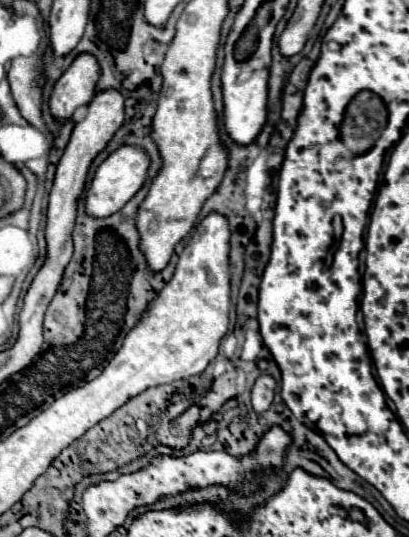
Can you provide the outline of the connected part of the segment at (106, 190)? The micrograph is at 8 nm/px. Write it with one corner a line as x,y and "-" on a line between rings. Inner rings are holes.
130,145
116,149
96,169
92,185
86,191
86,213
92,217
108,217
108,215
120,211
120,207
124,207
136,195
136,191
142,187
142,183
146,179
148,165
150,165
150,159
144,151
138,151
136,147
130,147

